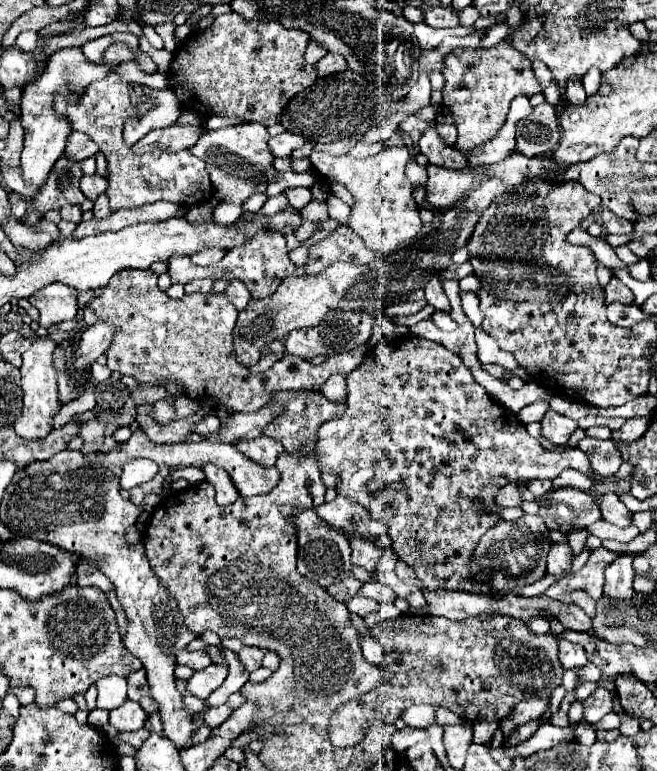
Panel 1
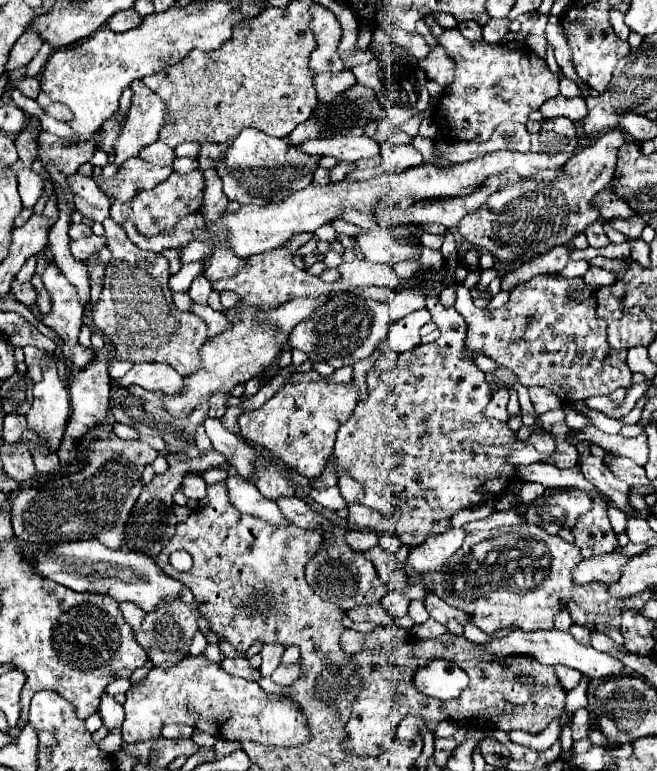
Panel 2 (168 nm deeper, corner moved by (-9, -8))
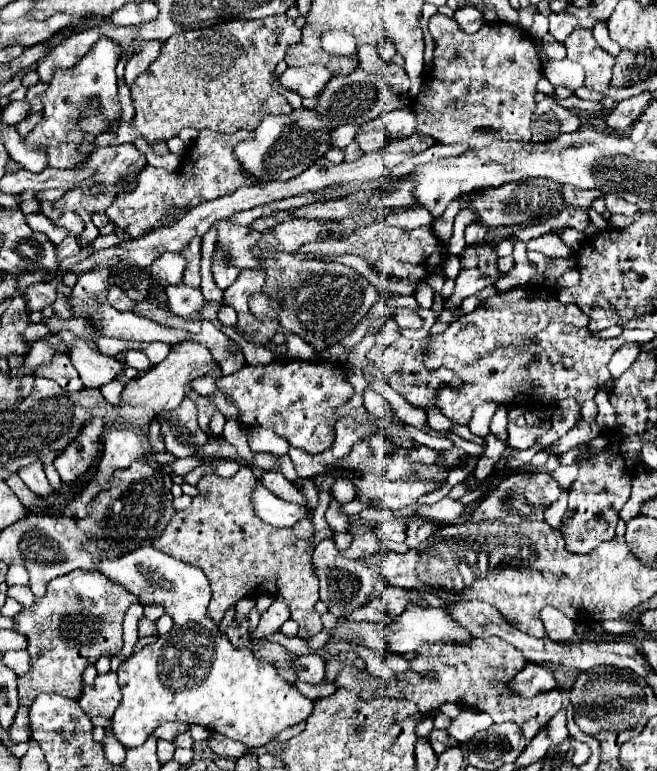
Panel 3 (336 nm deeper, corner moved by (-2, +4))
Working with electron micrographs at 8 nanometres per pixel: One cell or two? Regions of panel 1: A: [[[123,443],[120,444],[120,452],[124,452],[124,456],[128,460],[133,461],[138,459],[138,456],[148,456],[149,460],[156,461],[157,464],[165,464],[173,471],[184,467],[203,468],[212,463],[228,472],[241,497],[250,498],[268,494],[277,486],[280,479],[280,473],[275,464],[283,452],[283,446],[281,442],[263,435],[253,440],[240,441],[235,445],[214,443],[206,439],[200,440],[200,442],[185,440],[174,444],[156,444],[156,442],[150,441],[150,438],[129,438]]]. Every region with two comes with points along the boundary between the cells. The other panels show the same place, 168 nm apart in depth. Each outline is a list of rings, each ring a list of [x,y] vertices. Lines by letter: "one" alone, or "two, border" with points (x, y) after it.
A: two, border (235, 445), (244, 455), (259, 465), (274, 467)

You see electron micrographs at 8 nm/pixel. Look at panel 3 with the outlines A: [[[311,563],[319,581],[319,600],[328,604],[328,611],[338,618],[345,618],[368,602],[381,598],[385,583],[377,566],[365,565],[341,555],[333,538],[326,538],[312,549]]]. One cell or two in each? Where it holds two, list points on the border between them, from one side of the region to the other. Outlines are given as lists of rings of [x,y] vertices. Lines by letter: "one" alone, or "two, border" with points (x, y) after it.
A: one

